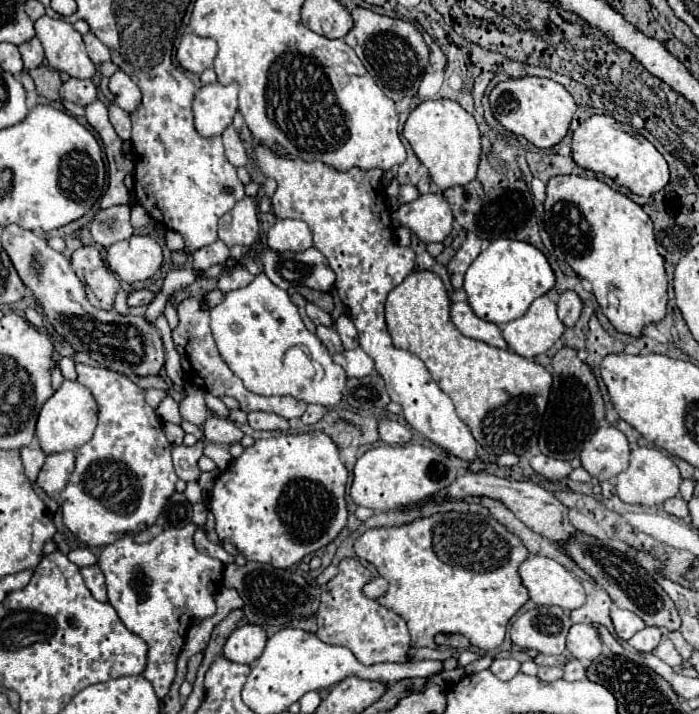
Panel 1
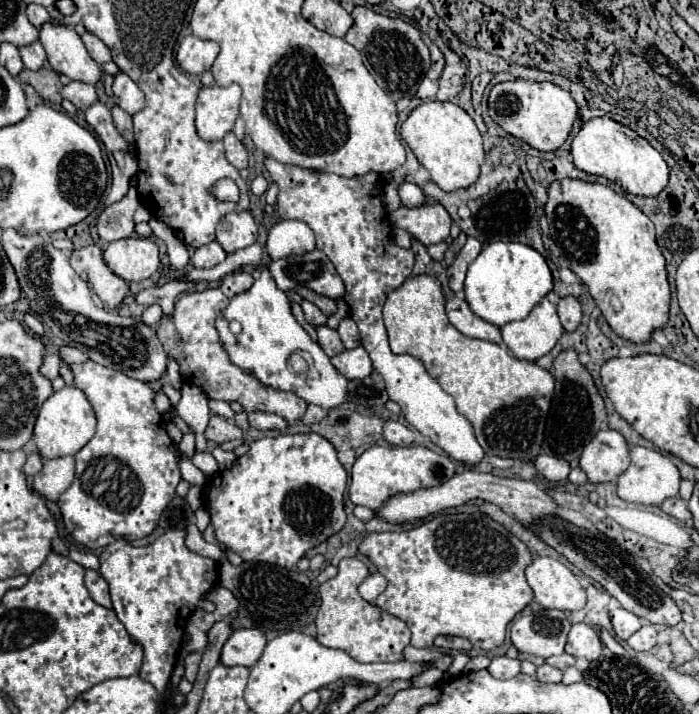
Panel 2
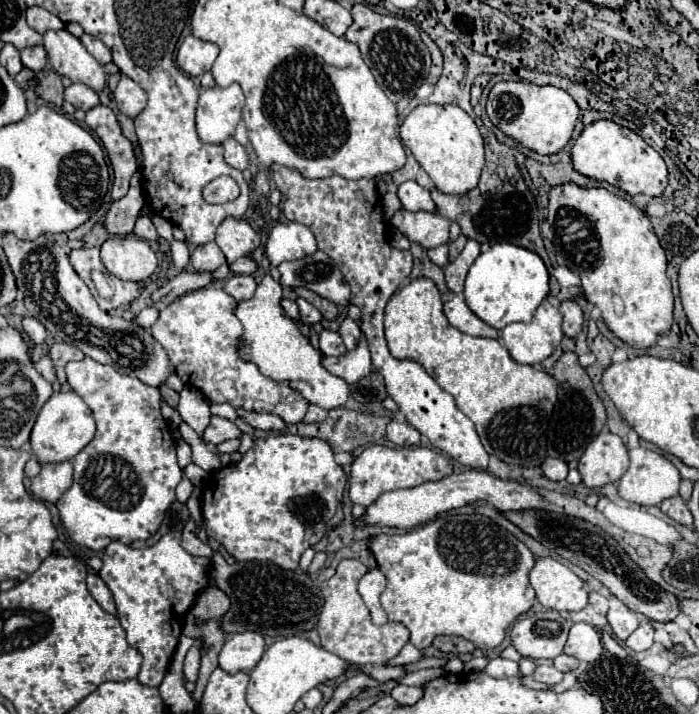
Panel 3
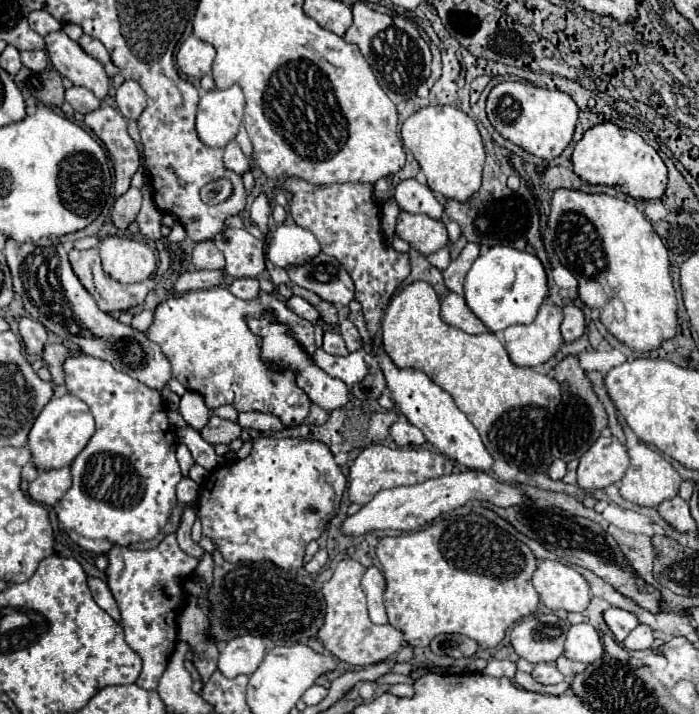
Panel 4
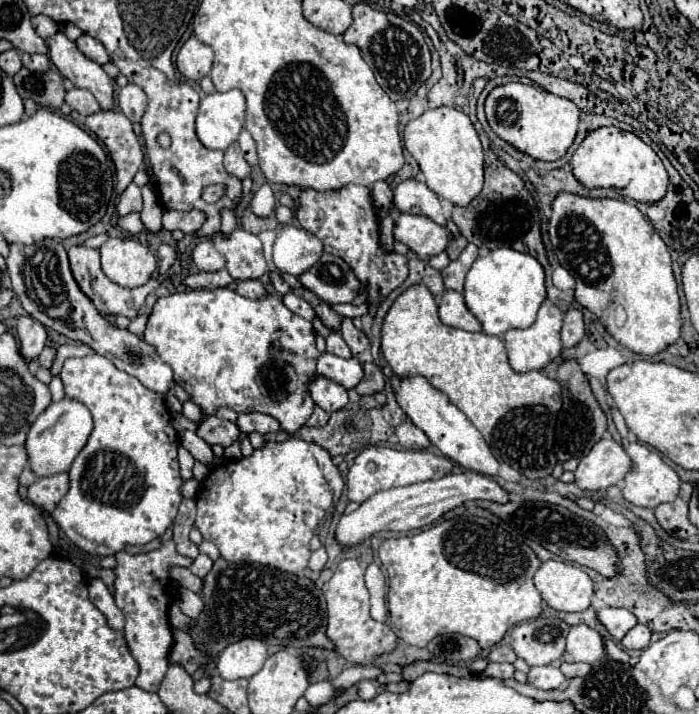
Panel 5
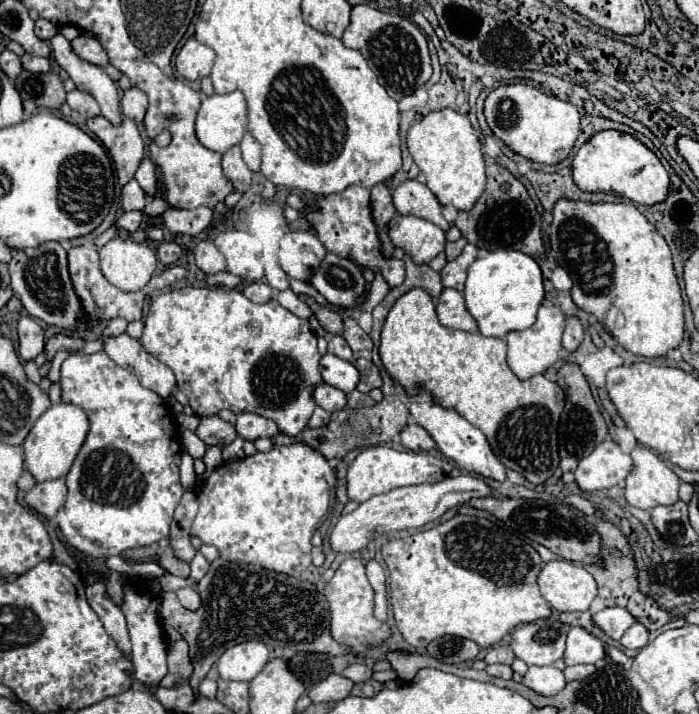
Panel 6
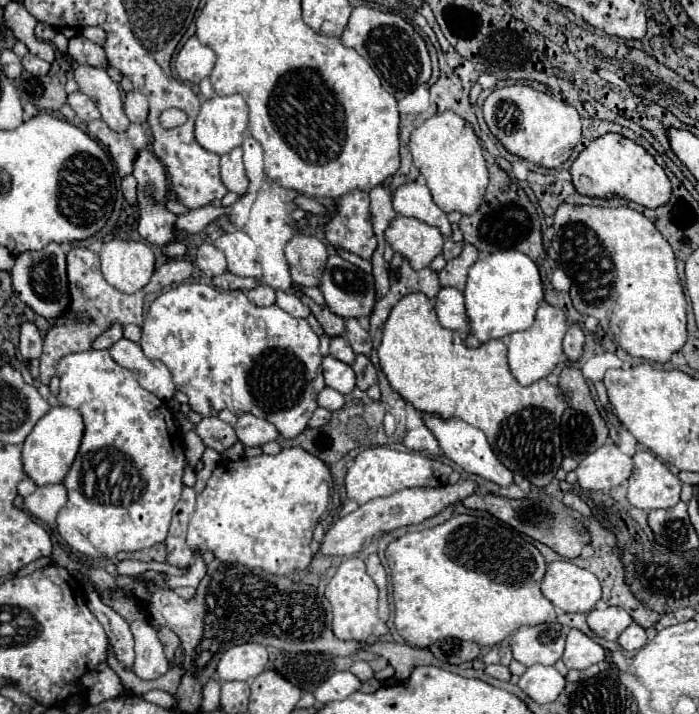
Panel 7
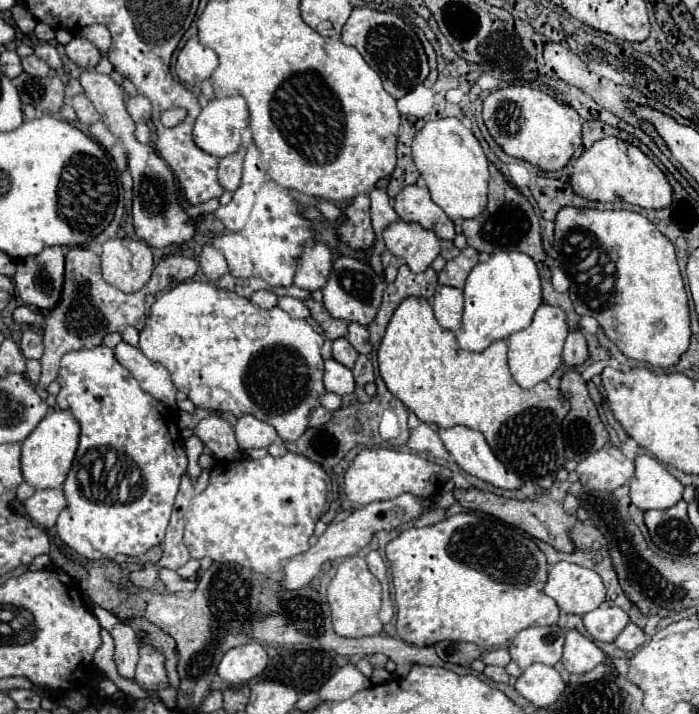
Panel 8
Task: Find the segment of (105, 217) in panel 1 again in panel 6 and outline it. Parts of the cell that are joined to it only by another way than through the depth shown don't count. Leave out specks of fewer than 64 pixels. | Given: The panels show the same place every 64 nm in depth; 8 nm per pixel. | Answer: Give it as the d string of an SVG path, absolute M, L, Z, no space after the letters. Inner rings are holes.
M130 180L122 188L122 208L124 208L124 212L128 212L128 210L144 210L144 204L146 204L144 190L136 184L136 180Z

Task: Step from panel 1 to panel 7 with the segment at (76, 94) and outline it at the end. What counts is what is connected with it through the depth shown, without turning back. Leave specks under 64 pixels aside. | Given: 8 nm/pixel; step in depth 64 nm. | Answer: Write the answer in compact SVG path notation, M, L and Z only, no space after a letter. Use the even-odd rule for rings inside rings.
M74 92L74 94L68 94L68 104L72 106L72 110L84 120L84 122L90 122L90 120L96 120L100 118L100 110L98 106L82 92Z

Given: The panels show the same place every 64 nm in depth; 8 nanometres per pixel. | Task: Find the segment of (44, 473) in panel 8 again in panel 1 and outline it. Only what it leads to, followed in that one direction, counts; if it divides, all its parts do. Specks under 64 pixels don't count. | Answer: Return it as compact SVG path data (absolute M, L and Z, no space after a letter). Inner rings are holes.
M64 380L62 386L54 392L54 396L48 398L46 404L42 406L36 424L36 436L46 454L76 450L80 448L80 444L86 444L92 438L96 422L98 422L98 404L92 392L80 382Z

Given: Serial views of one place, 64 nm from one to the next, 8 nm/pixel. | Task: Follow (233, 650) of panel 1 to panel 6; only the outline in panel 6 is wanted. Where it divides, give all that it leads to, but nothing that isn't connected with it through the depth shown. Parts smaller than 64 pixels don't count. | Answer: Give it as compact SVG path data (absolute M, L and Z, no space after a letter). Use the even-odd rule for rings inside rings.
M250 640L228 648L218 658L218 672L222 680L252 680L268 662L268 648L264 642Z

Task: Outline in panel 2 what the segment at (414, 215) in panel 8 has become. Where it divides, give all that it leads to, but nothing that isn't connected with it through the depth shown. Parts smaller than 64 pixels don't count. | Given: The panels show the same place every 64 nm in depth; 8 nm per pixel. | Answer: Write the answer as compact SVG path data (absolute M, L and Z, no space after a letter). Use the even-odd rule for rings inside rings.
M402 184L400 186L400 198L402 198L402 204L406 204L406 206L416 206L416 204L426 202L424 192L416 184Z

